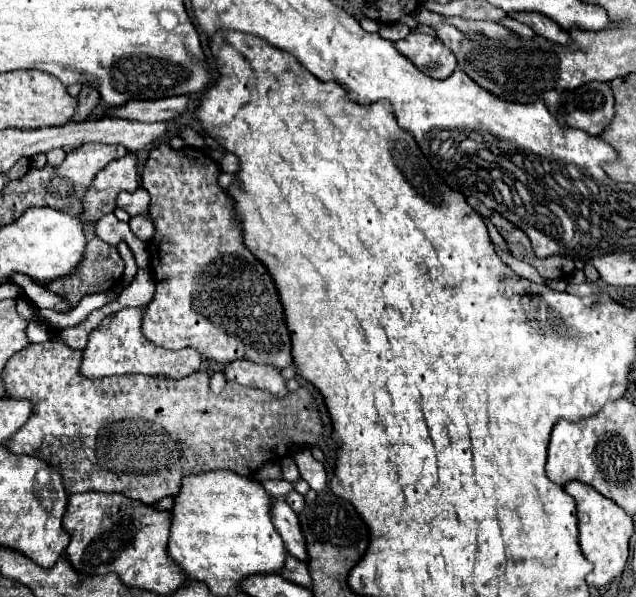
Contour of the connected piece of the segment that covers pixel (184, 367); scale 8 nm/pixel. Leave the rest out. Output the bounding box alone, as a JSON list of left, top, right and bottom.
[79,309,201,379]

